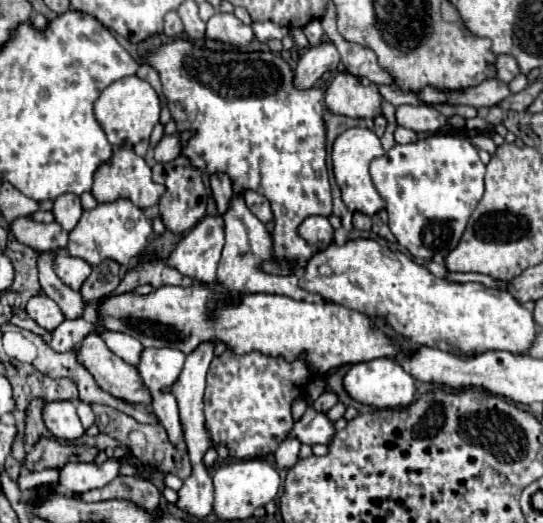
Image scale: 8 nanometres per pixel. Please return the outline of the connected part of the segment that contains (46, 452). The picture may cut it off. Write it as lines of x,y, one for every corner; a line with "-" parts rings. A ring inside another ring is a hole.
42,438
26,456
24,466
32,472
46,468
62,468
68,462
88,462
92,464
98,454
98,448
86,448
76,444
60,444
58,440

